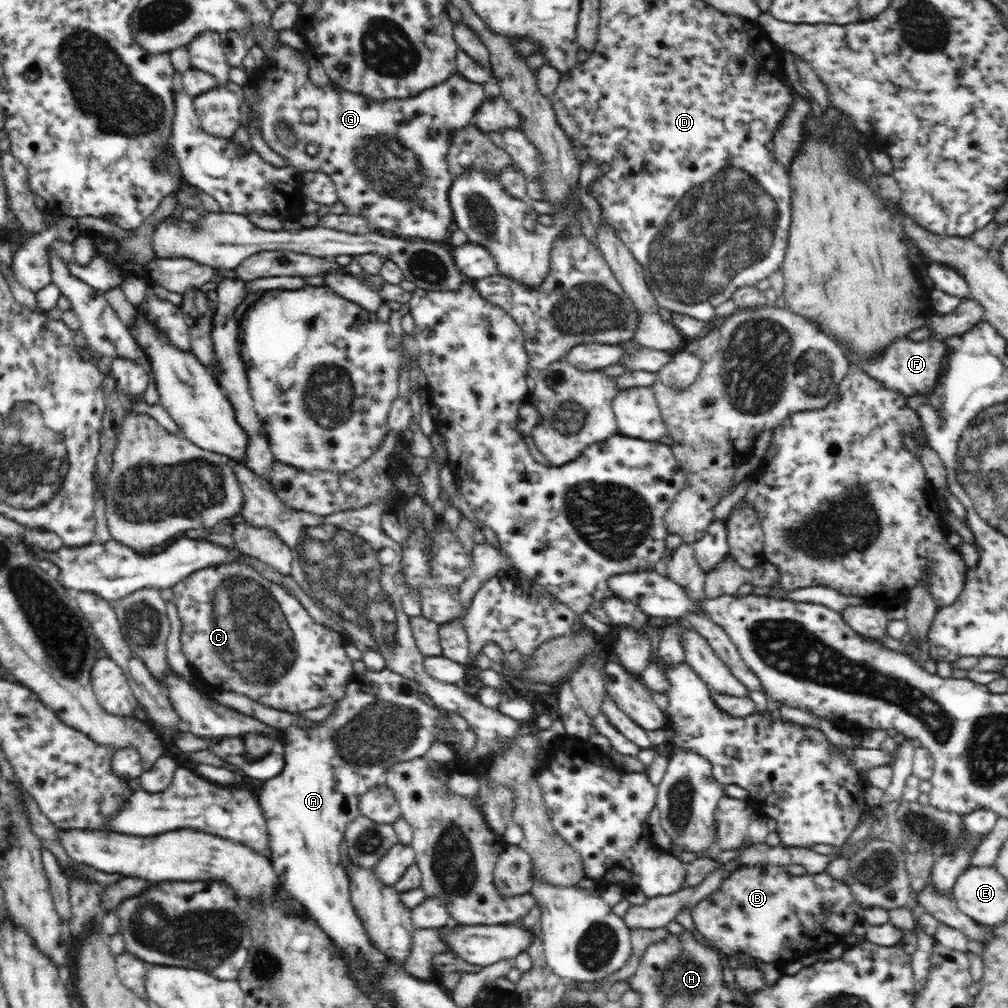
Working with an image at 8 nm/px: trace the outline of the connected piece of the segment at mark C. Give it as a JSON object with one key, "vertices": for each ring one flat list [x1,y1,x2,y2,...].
{"vertices":[[232,562,232,564,218,564,194,571,187,578,183,578,180,584,176,584,173,595,172,601,178,606,177,612,182,623,180,641,182,642,183,653,188,660,192,674,203,677,204,683,207,684,206,688,211,689,212,692,234,691,238,694,245,694,252,700,270,706,270,708,285,710,294,714,312,708,320,708,326,704,334,706,336,701,344,697,346,685,351,682,355,674,352,660,345,653,346,638,340,632,312,620,304,606,296,600,294,595,282,586,262,577,253,567,243,562]]}

